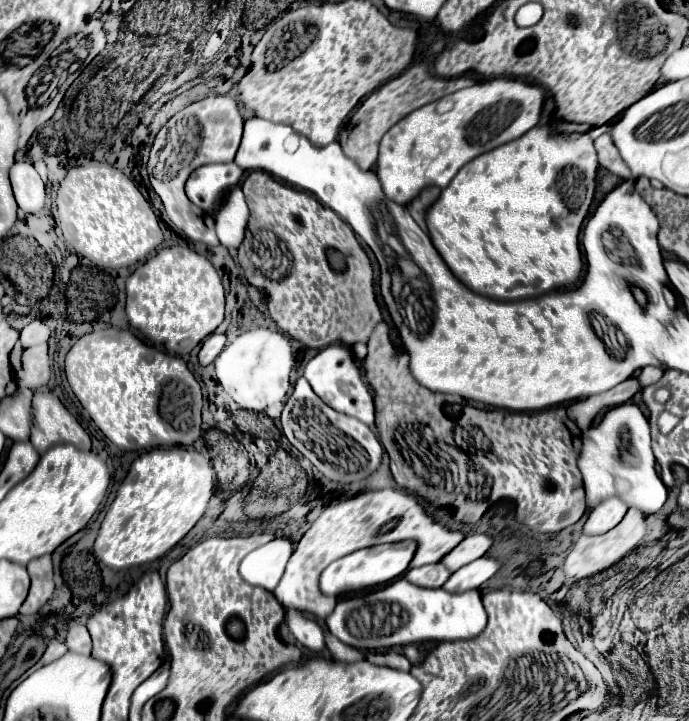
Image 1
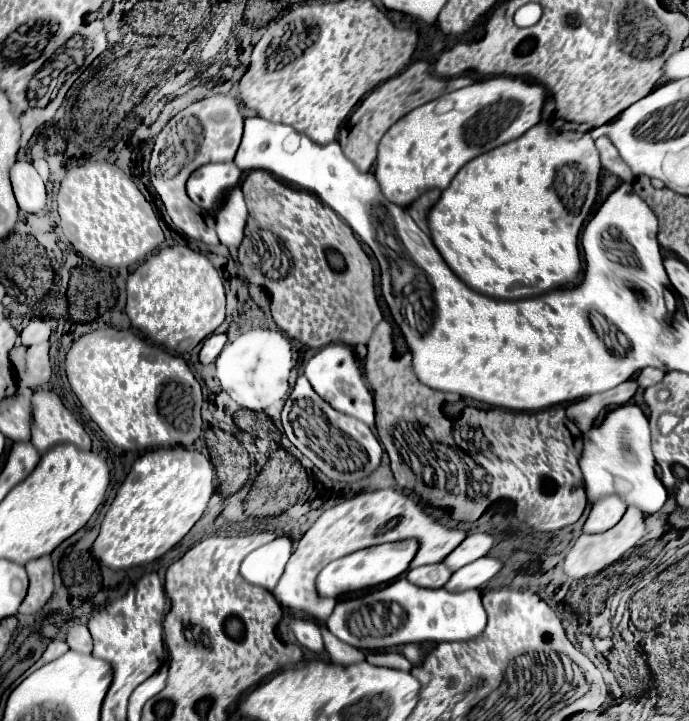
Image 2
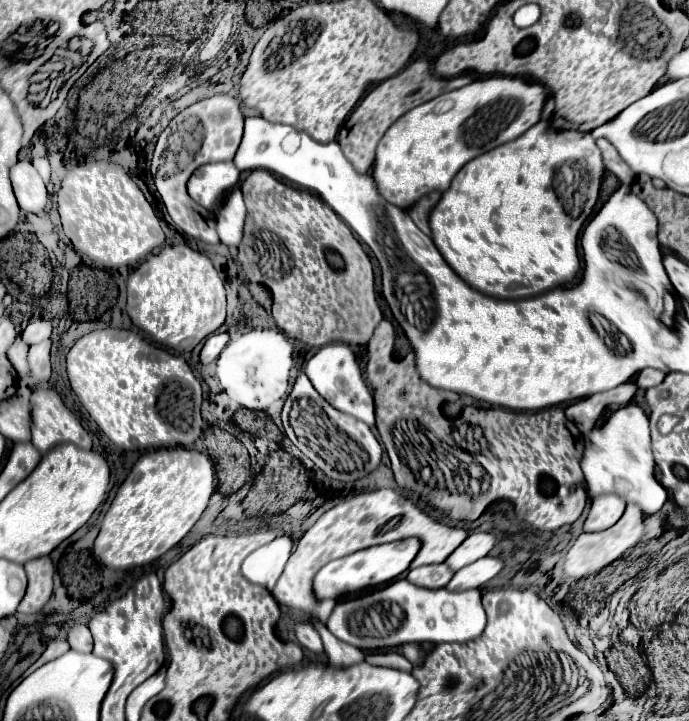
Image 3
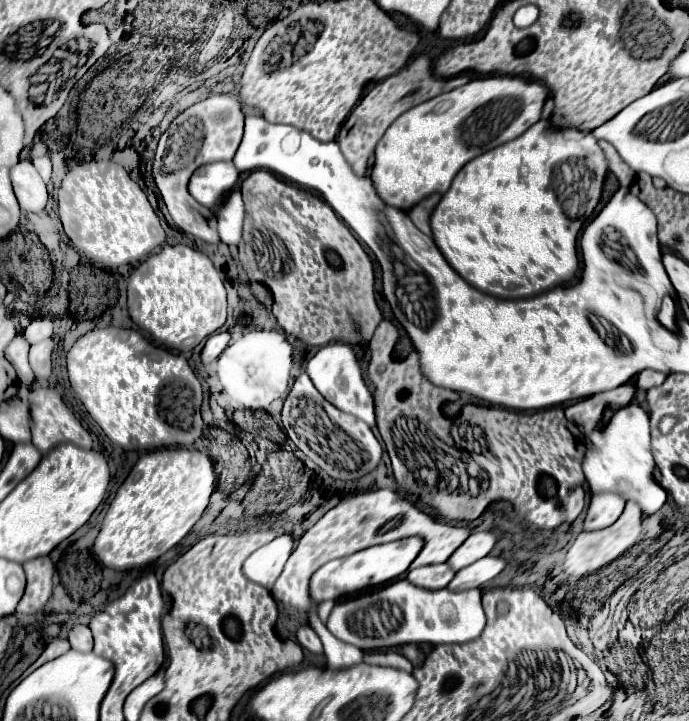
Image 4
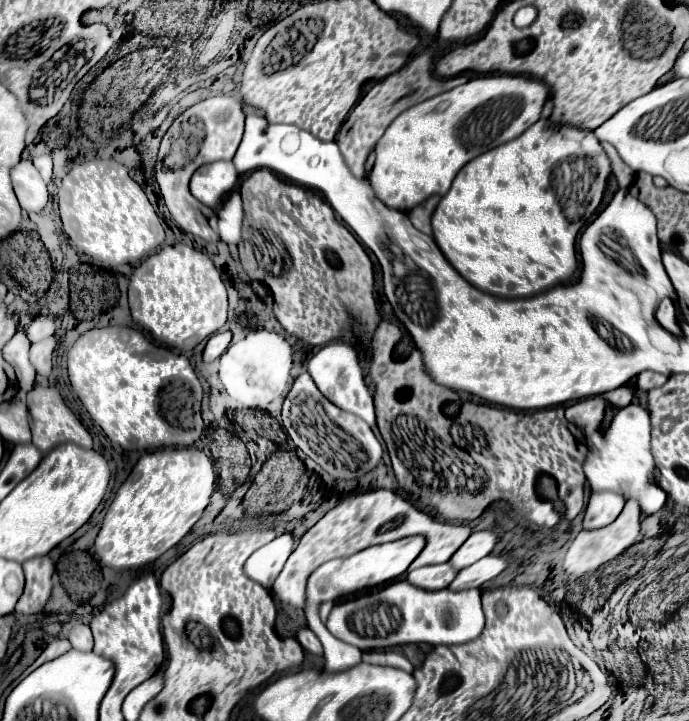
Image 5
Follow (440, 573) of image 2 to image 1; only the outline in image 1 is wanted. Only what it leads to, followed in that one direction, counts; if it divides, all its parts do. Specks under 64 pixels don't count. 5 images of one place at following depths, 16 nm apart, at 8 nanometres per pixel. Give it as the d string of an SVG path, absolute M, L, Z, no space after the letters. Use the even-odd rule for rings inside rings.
M436 562L436 564L428 564L428 566L420 566L420 568L410 568L406 572L406 580L416 584L416 586L424 586L424 588L440 588L450 576L450 570Z

